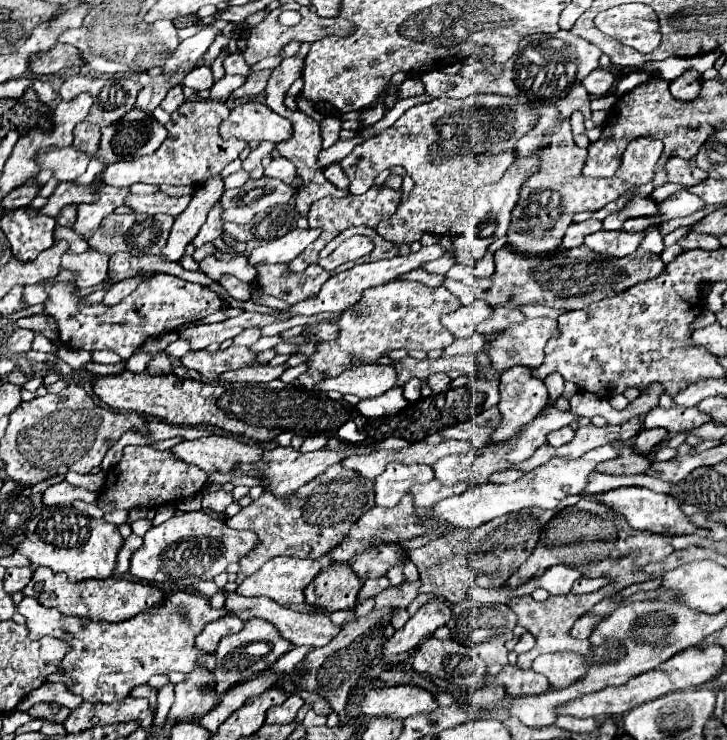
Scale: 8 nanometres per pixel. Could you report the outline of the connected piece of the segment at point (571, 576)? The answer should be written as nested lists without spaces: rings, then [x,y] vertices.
[[[555,565],[555,567],[549,567],[541,577],[537,579],[531,579],[527,581],[525,585],[513,589],[509,593],[509,597],[525,597],[525,595],[531,595],[535,589],[547,589],[551,595],[561,595],[561,593],[569,593],[573,581],[579,577],[579,573],[573,569],[573,567],[561,567],[561,565]]]

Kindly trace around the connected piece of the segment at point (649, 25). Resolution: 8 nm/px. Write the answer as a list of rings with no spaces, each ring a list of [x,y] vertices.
[[[627,3],[601,11],[595,17],[595,25],[605,35],[643,53],[653,51],[661,41],[659,19],[655,11],[643,3]]]

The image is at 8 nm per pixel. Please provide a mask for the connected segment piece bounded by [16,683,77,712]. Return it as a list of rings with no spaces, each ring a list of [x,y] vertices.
[[[43,683],[39,689],[35,689],[26,697],[23,698],[17,705],[16,710],[27,712],[35,703],[48,702],[59,703],[65,705],[69,709],[77,707],[77,697],[71,695],[71,691],[61,685],[61,683]]]

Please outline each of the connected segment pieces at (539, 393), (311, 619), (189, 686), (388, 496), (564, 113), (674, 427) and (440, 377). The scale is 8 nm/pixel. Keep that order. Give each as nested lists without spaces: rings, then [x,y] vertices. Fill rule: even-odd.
[[[513,367],[513,369],[503,371],[499,389],[501,389],[501,401],[499,401],[501,423],[493,431],[487,447],[507,443],[511,437],[515,437],[515,433],[519,433],[519,429],[523,429],[523,425],[527,425],[527,421],[533,421],[545,409],[545,405],[549,401],[545,383],[535,379],[535,377],[531,377],[531,369],[525,369],[525,367]]]
[[[227,593],[225,607],[235,611],[235,615],[239,619],[243,619],[243,621],[247,621],[251,617],[261,617],[261,619],[273,623],[279,629],[279,633],[283,633],[283,637],[287,637],[287,641],[291,641],[293,645],[307,645],[311,649],[327,645],[341,629],[341,625],[335,625],[325,613],[299,613],[299,611],[291,611],[287,607],[277,605],[275,601],[269,601],[267,597],[241,597],[237,593]]]
[[[195,667],[183,683],[175,685],[175,705],[169,711],[169,717],[175,721],[197,719],[215,707],[215,675],[207,669]]]
[[[391,463],[379,477],[375,477],[375,503],[381,507],[393,507],[403,495],[407,495],[409,487],[429,483],[431,479],[433,469],[429,465]]]
[[[577,85],[573,89],[563,91],[563,95],[555,101],[555,107],[559,109],[559,117],[569,119],[573,111],[581,111],[585,119],[591,117],[591,95],[587,93],[587,89],[583,89],[583,85]]]
[[[669,407],[669,409],[653,409],[651,413],[645,415],[643,427],[665,427],[669,433],[687,433],[695,427],[703,425],[703,413],[697,407]]]
[[[435,373],[427,381],[427,385],[433,389],[433,393],[445,393],[449,389],[449,383],[451,383],[451,377],[443,375],[443,373]]]

